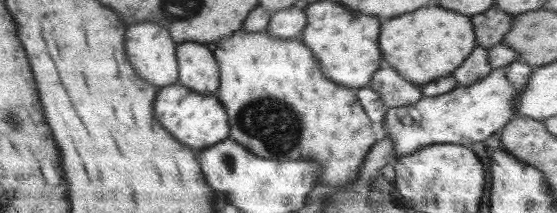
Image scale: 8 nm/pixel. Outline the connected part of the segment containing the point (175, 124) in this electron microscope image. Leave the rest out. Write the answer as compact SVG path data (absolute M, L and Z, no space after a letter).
M178 82L158 90L153 101L153 117L179 142L189 146L194 152L203 151L210 145L229 137L227 112L219 100L217 92L199 94Z

